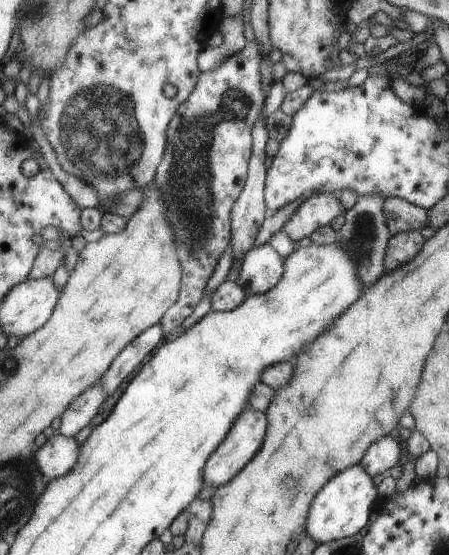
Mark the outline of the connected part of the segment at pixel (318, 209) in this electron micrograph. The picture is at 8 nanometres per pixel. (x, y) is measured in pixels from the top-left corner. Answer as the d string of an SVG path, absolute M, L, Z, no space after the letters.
M312 194L306 198L283 223L284 231L291 241L309 237L310 233L322 225L329 224L336 215L342 215L338 197L333 194Z

